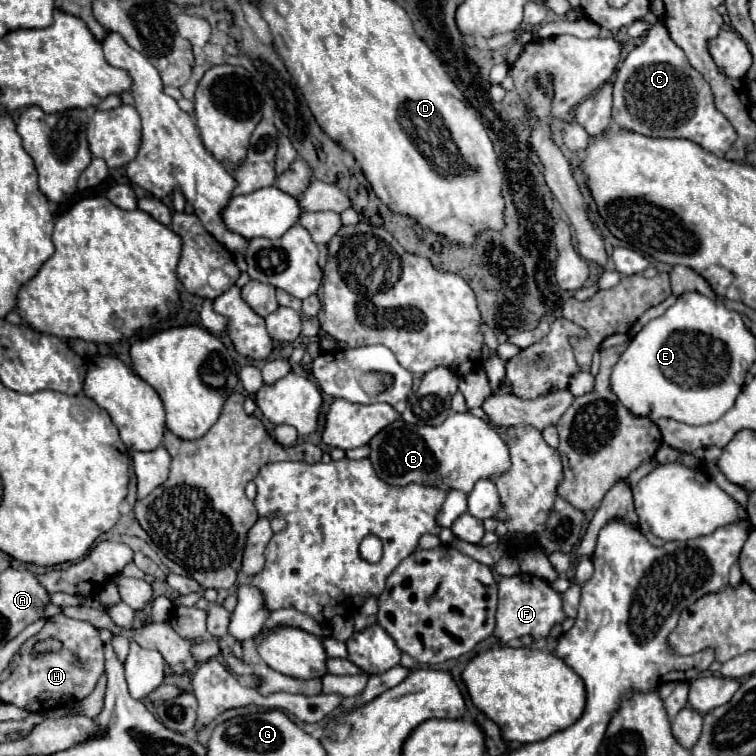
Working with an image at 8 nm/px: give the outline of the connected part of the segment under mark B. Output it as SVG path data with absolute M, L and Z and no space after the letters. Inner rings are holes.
M451 413L441 425L409 425L401 417L381 429L369 441L369 461L387 485L431 485L469 493L479 479L489 479L509 467L509 449L499 433L483 419L465 413Z

